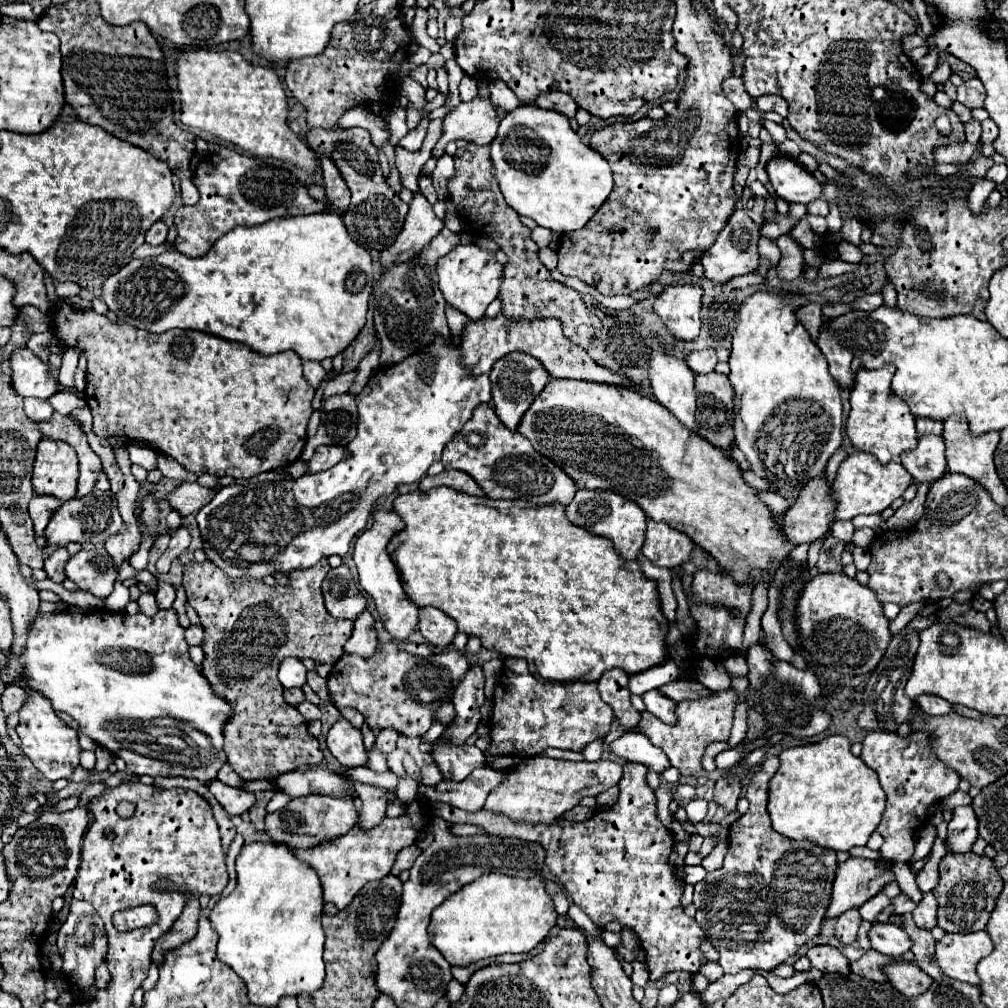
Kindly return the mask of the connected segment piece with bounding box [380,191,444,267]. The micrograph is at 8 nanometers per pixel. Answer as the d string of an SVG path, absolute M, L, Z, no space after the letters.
M418 191L412 195L410 211L406 217L406 223L394 241L392 247L384 249L380 255L382 267L390 267L396 261L406 261L412 257L414 251L422 249L430 243L432 237L436 237L442 231L444 223L438 219L432 211L432 205L426 201L426 197Z

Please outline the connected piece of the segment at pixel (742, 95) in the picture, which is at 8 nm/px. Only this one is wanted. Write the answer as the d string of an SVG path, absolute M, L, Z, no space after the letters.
M728 77L724 81L724 95L734 103L734 107L738 111L746 111L752 107L752 97L748 95L748 91L744 89L744 81L742 77Z

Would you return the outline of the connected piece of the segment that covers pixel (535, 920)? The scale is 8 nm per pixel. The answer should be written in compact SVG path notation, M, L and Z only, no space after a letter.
M486 873L450 895L434 913L428 934L450 965L470 965L502 953L528 953L556 925L558 913L546 893L544 877L508 877Z

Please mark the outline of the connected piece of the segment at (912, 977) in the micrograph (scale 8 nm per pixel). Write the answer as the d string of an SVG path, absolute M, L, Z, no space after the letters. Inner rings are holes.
M896 961L892 965L886 965L884 973L892 981L892 985L910 999L924 993L932 985L932 977L928 977L916 963Z

